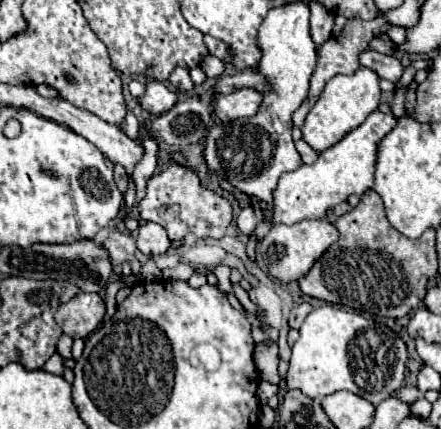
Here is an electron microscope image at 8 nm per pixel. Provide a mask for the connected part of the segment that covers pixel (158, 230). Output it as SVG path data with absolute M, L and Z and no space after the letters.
M143 223L137 233L137 249L145 255L159 255L171 247L165 229L157 223Z

